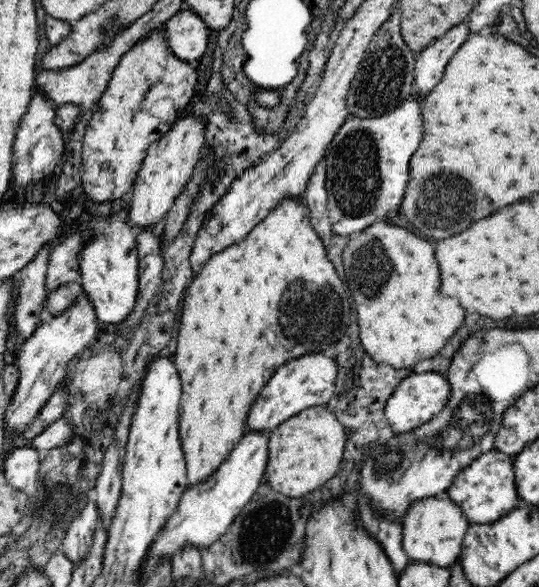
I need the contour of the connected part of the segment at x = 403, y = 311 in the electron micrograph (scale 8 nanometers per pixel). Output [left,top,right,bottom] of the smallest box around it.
[342,222,465,368]

